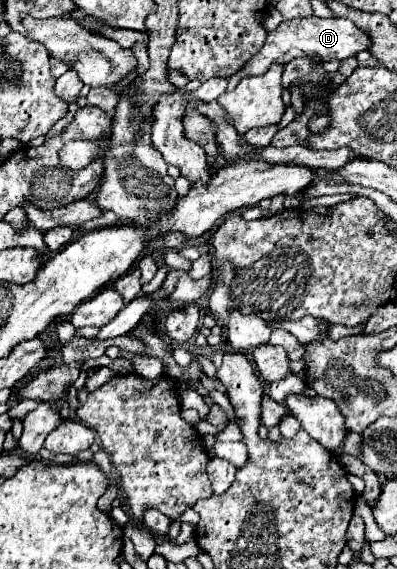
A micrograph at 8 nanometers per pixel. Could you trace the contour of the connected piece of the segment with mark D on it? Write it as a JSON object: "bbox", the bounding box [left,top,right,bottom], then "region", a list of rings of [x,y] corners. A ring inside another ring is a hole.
{"bbox":[228,16,370,90],"region":[[[306,16],[306,18],[294,18],[294,20],[284,20],[276,30],[268,32],[268,38],[264,42],[264,46],[260,48],[258,54],[254,54],[254,58],[250,58],[250,62],[246,62],[246,66],[242,70],[238,70],[236,74],[230,76],[228,80],[228,90],[234,90],[236,84],[246,78],[246,76],[260,76],[264,74],[270,64],[280,62],[286,64],[294,58],[318,58],[318,60],[344,60],[354,56],[360,50],[366,50],[370,46],[370,40],[366,38],[366,34],[362,34],[362,30],[358,30],[354,26],[354,22],[344,20],[344,18],[318,18],[318,16]]]}

